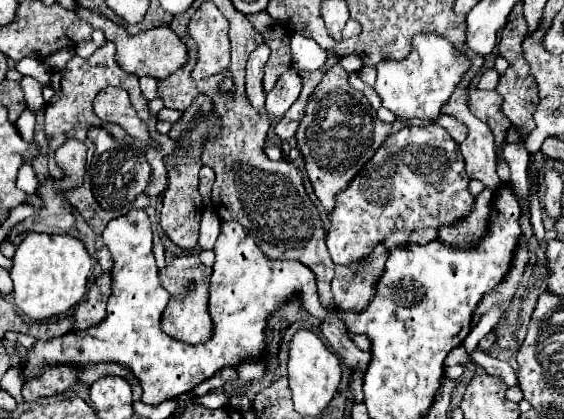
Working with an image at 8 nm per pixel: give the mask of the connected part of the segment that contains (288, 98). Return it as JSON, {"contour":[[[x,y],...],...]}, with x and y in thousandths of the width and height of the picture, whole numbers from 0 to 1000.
{"contour":[[[512,162],[512,167],[491,191],[488,210],[473,224],[473,243],[470,243],[473,272],[498,282],[498,277],[516,258],[516,248],[530,234],[530,220],[534,220],[530,177],[527,177],[523,162]]]}

